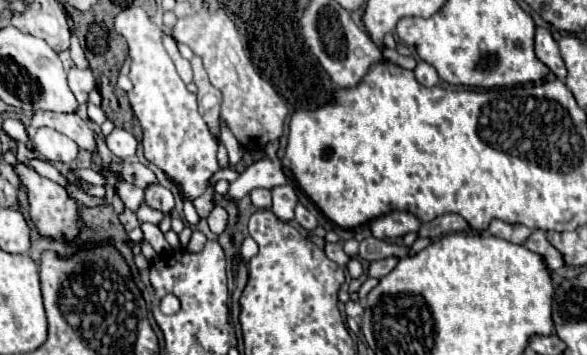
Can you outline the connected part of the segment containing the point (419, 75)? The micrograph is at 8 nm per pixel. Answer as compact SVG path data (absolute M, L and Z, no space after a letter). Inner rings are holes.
M420 61L420 63L416 65L414 75L416 75L416 79L418 79L422 85L428 85L428 87L440 83L440 77L438 77L436 69L434 69L432 65L428 65L426 61Z

